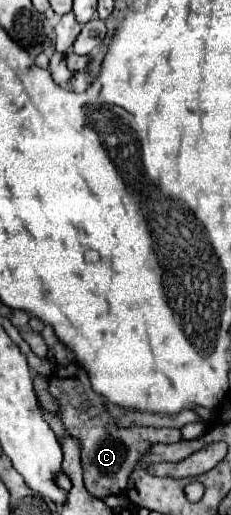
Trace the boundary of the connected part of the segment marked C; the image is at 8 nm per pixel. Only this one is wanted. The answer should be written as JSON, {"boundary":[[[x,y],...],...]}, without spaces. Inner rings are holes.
{"boundary":[[[77,367],[69,375],[65,375],[65,369],[59,369],[49,379],[49,393],[59,403],[59,415],[63,425],[67,427],[67,433],[81,443],[79,449],[85,489],[95,497],[103,499],[107,495],[123,493],[129,475],[133,473],[139,459],[151,449],[153,443],[177,443],[181,439],[181,431],[171,427],[131,427],[131,429],[115,427],[109,413],[97,411],[103,407],[103,403],[95,403],[95,391],[91,389],[89,377],[81,367]]]}

